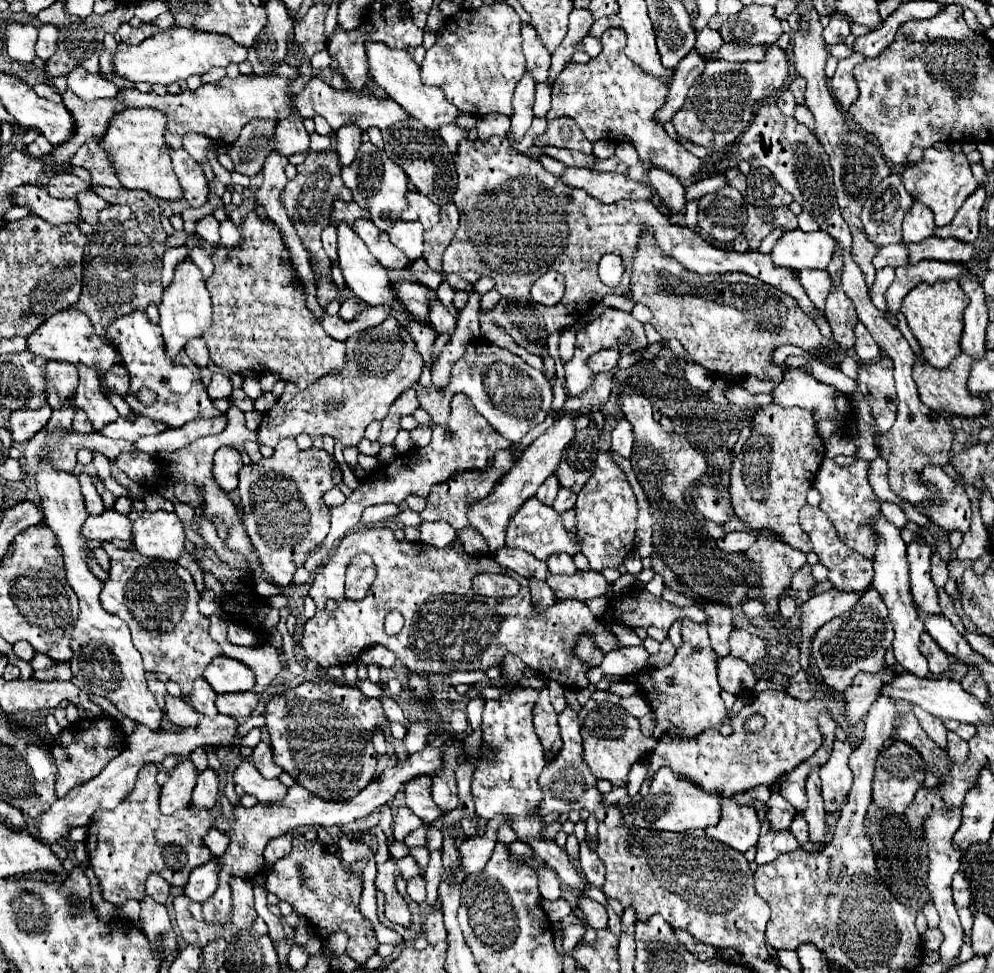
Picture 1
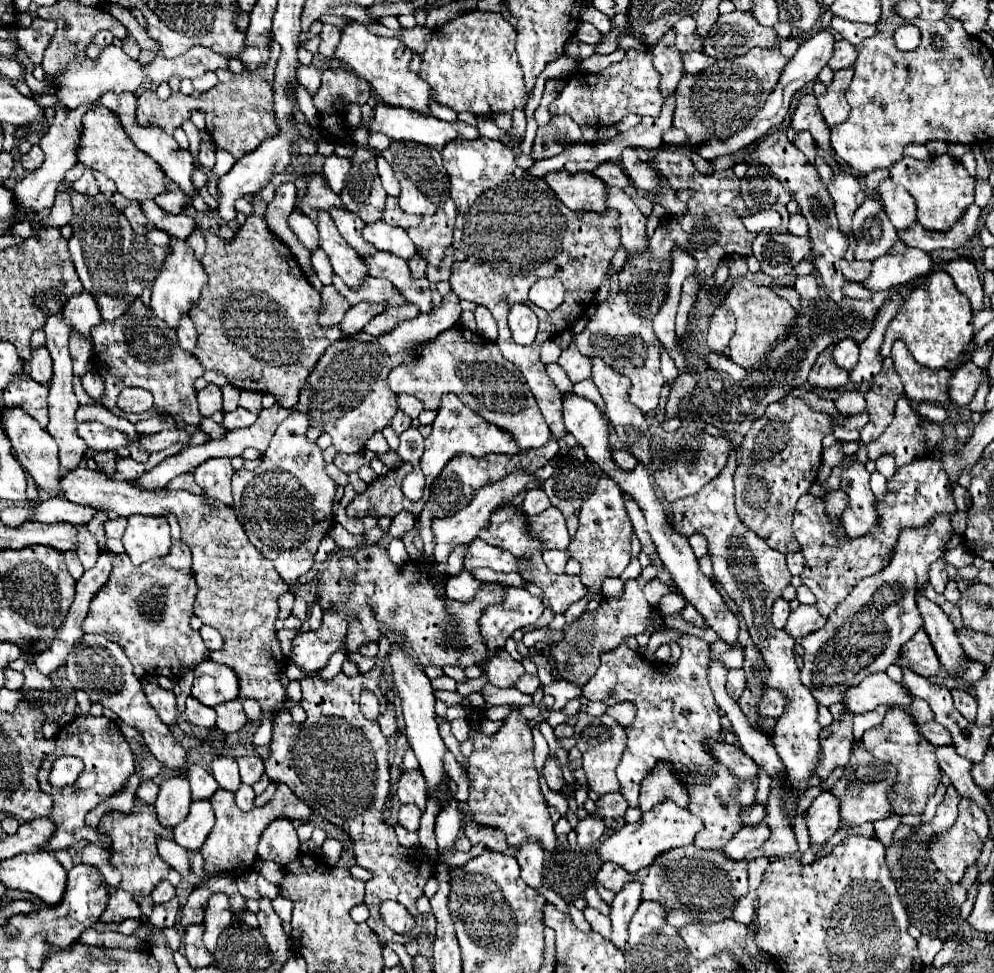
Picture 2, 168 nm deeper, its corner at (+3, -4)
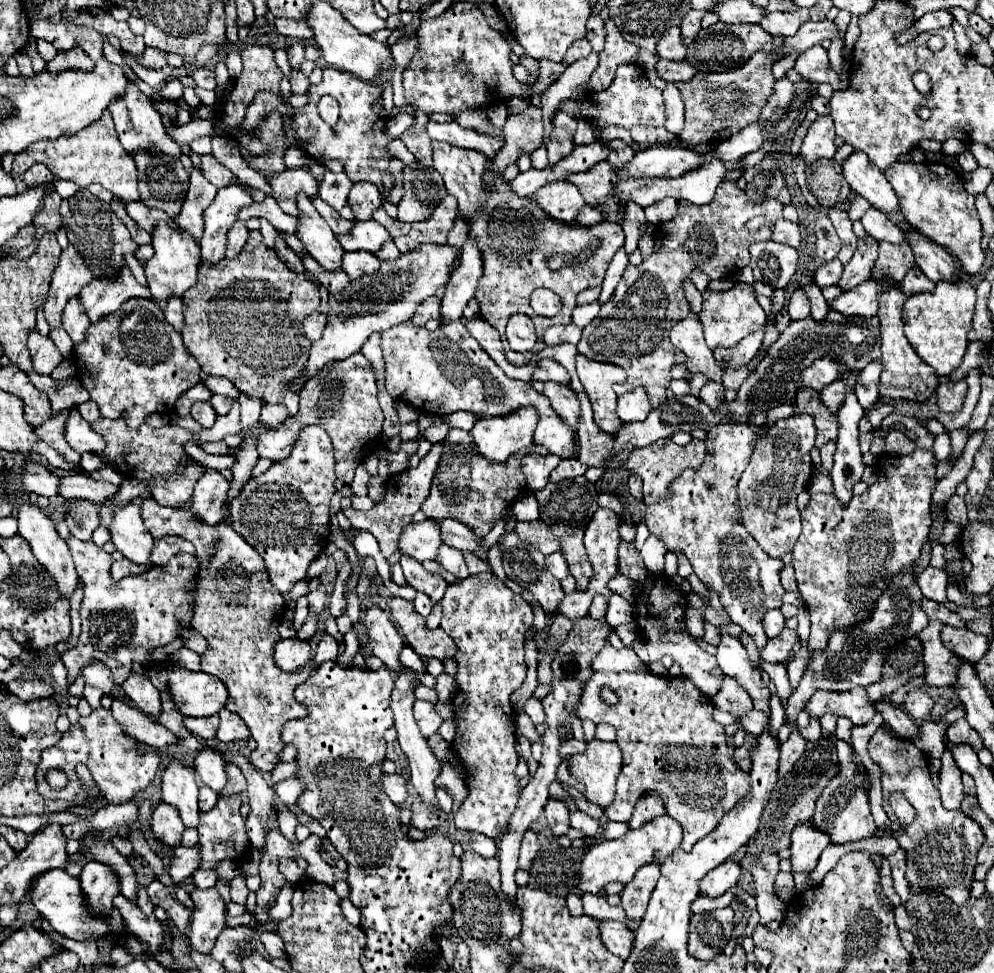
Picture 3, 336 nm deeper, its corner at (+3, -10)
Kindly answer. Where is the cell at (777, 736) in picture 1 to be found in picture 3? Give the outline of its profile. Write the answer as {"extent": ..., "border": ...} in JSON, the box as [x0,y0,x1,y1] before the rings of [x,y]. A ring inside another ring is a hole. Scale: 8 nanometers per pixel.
{"extent":[628,793,664,829],"border":[[[656,793],[642,795],[640,801],[634,807],[634,813],[632,813],[630,821],[628,821],[628,827],[638,829],[644,823],[648,823],[648,821],[652,821],[652,819],[656,819],[660,815],[664,815],[664,803],[660,803],[660,795],[656,795]]]}

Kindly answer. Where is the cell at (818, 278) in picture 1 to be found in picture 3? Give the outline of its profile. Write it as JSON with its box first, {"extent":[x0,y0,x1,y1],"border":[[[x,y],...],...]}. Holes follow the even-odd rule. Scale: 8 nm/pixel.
{"extent":[788,287,810,319],"border":[[[798,287],[794,289],[794,293],[790,295],[790,303],[788,303],[788,313],[790,317],[796,319],[806,319],[810,315],[810,307],[808,307],[808,299],[804,295],[804,291]]]}

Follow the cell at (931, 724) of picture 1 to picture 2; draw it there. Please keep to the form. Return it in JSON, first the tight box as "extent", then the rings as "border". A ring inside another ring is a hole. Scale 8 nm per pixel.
{"extent":[908,699,934,725],"border":[[[920,699],[912,701],[912,709],[908,709],[908,713],[912,715],[916,725],[924,725],[924,723],[934,719],[934,713],[932,713],[932,709],[928,709],[928,703],[920,701]]]}

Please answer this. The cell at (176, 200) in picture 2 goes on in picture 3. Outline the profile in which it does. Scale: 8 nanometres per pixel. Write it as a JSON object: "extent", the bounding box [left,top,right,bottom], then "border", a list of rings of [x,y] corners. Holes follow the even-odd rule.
{"extent":[130,149,188,219],"border":[[[156,149],[154,151],[136,151],[130,155],[138,167],[140,201],[148,207],[162,209],[168,213],[170,219],[176,219],[176,215],[180,213],[180,203],[184,201],[184,195],[188,189],[188,173],[182,167],[182,163],[178,159],[172,159],[172,157],[164,157],[164,153],[156,151]]]}

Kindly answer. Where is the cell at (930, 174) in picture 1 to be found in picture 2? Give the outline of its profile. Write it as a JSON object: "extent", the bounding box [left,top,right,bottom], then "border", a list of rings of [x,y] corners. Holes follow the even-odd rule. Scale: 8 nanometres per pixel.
{"extent":[890,155,974,231],"border":[[[934,155],[928,161],[904,157],[892,165],[890,177],[894,185],[904,187],[916,199],[918,223],[930,231],[948,231],[962,217],[964,209],[974,203],[974,179],[964,165],[950,155]]]}

